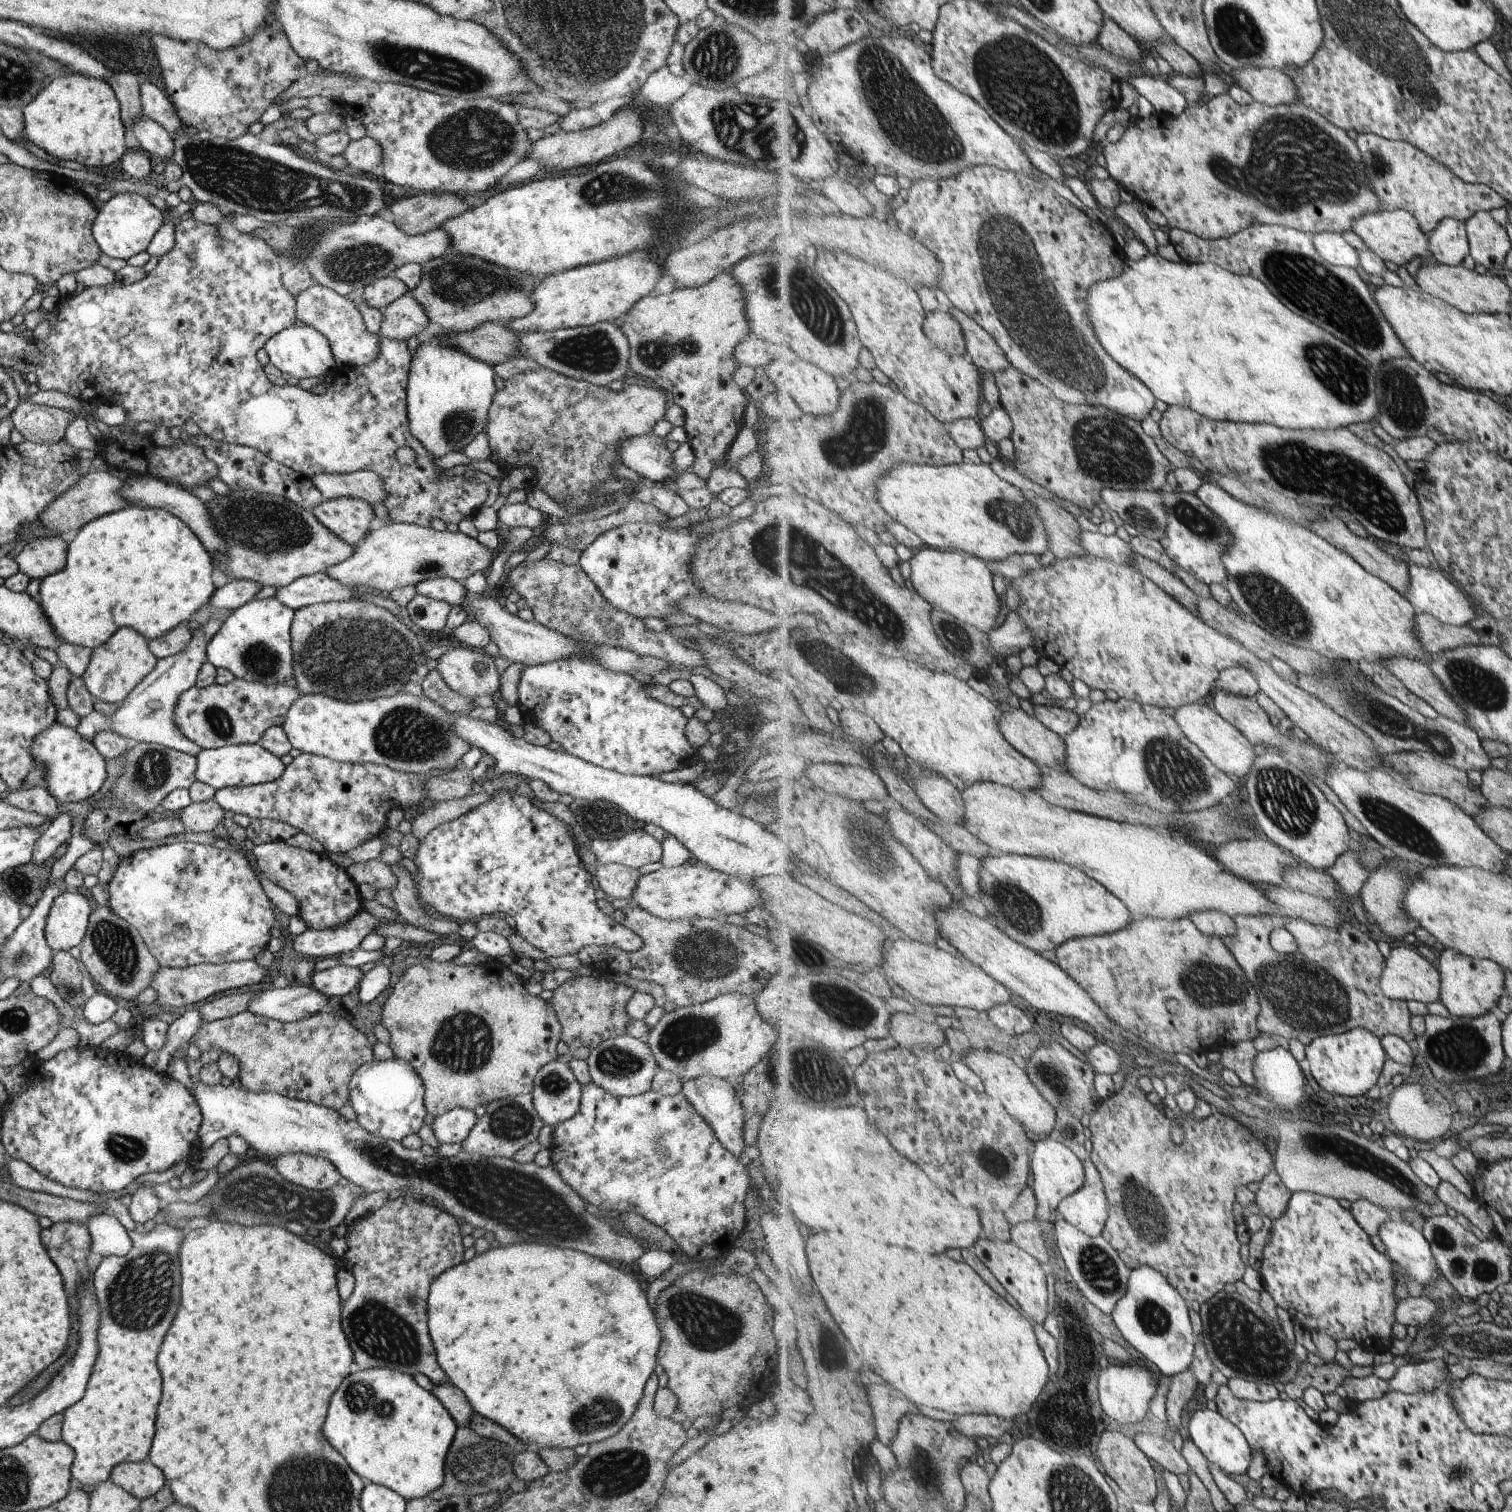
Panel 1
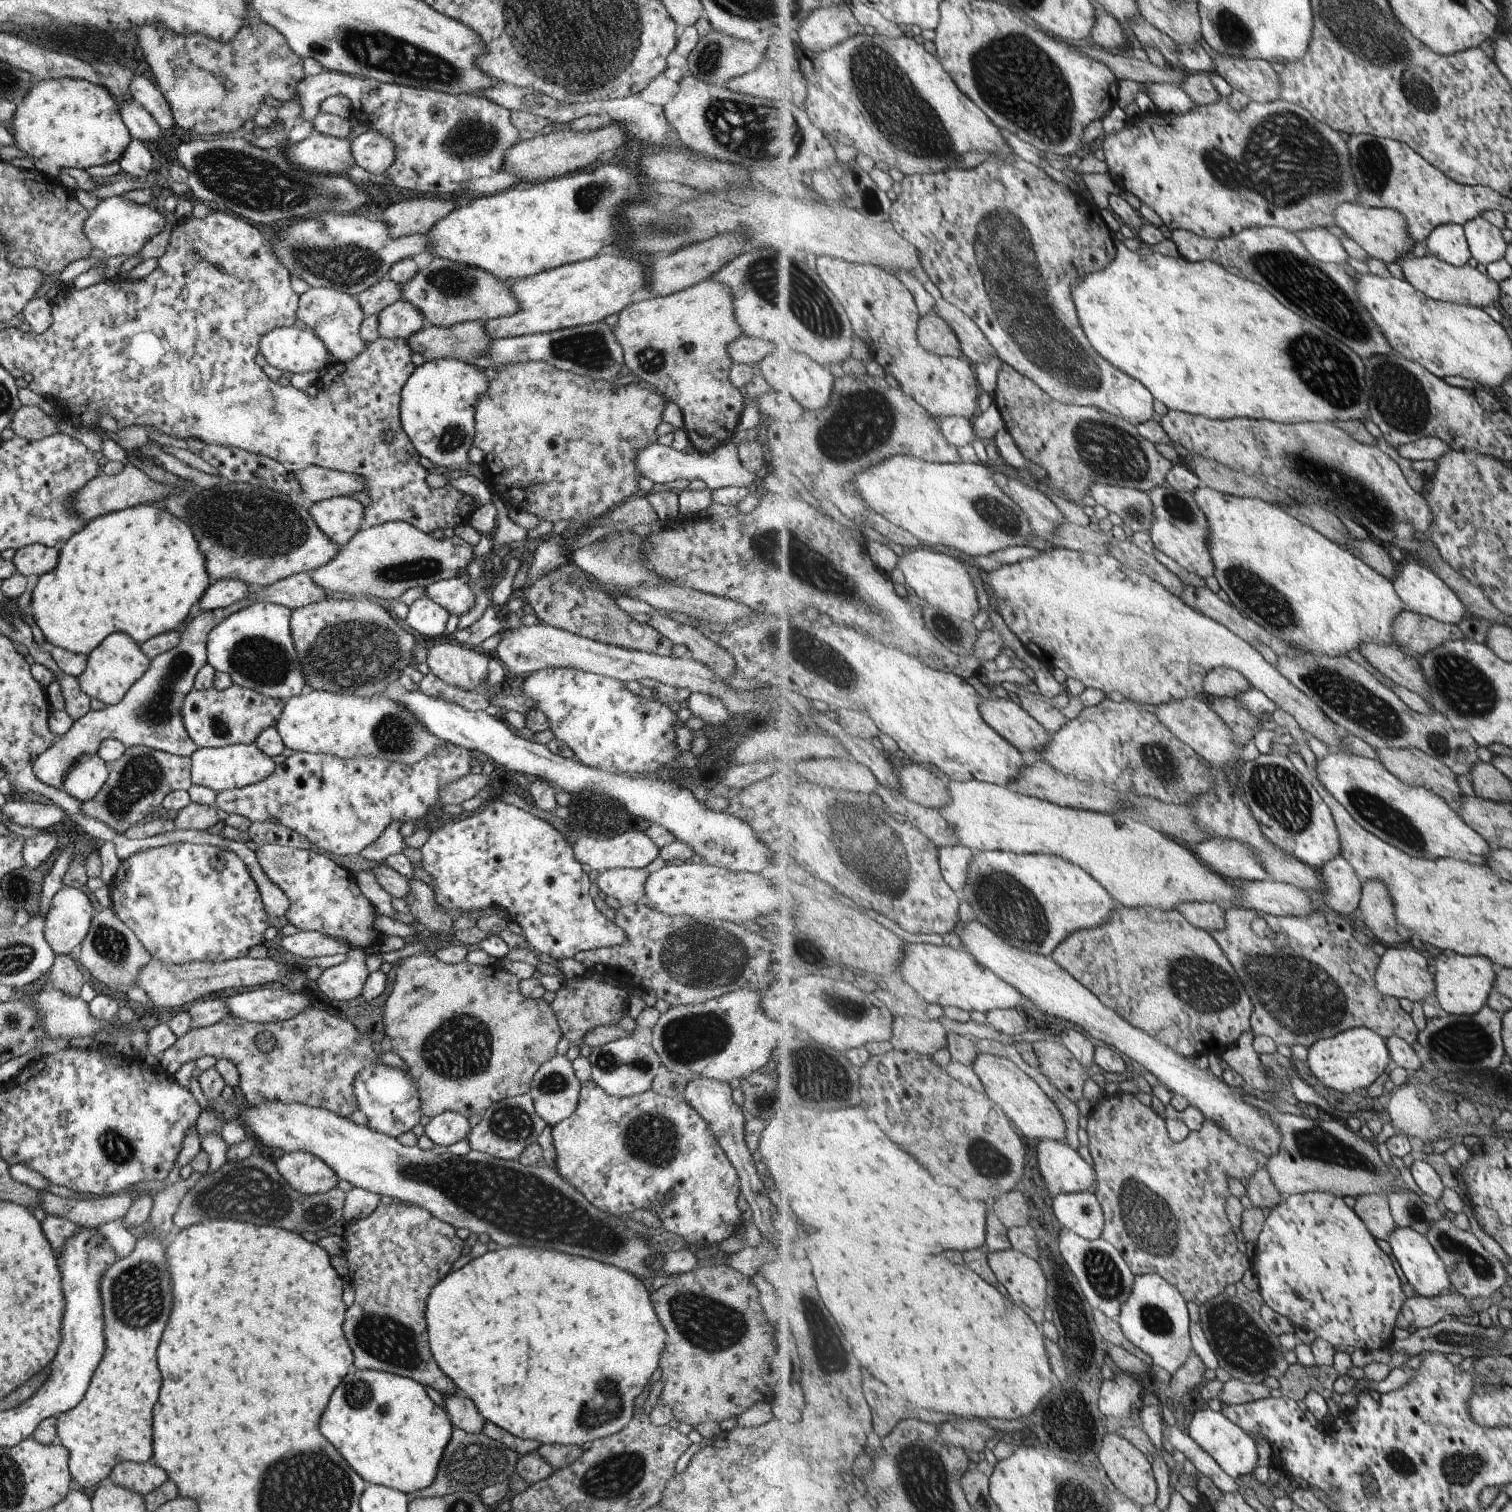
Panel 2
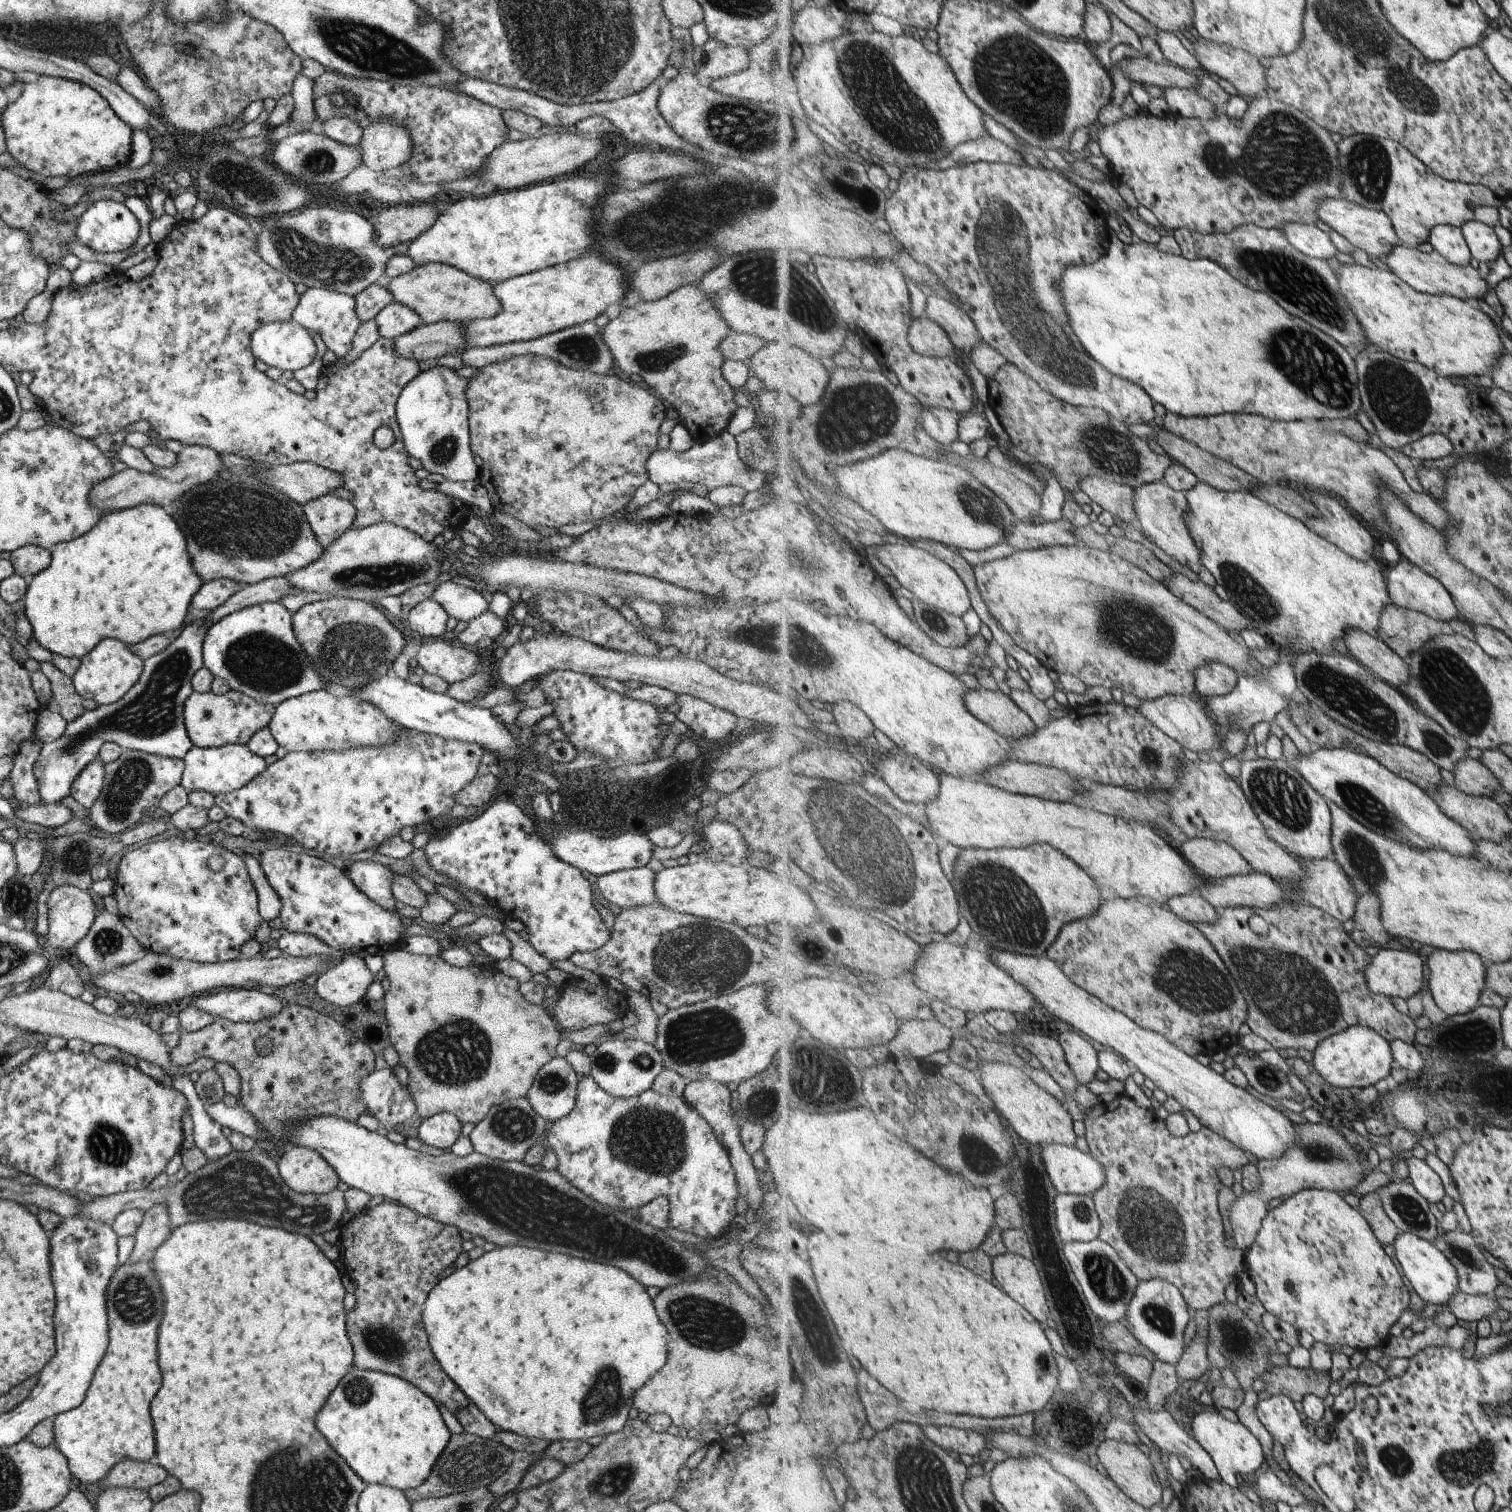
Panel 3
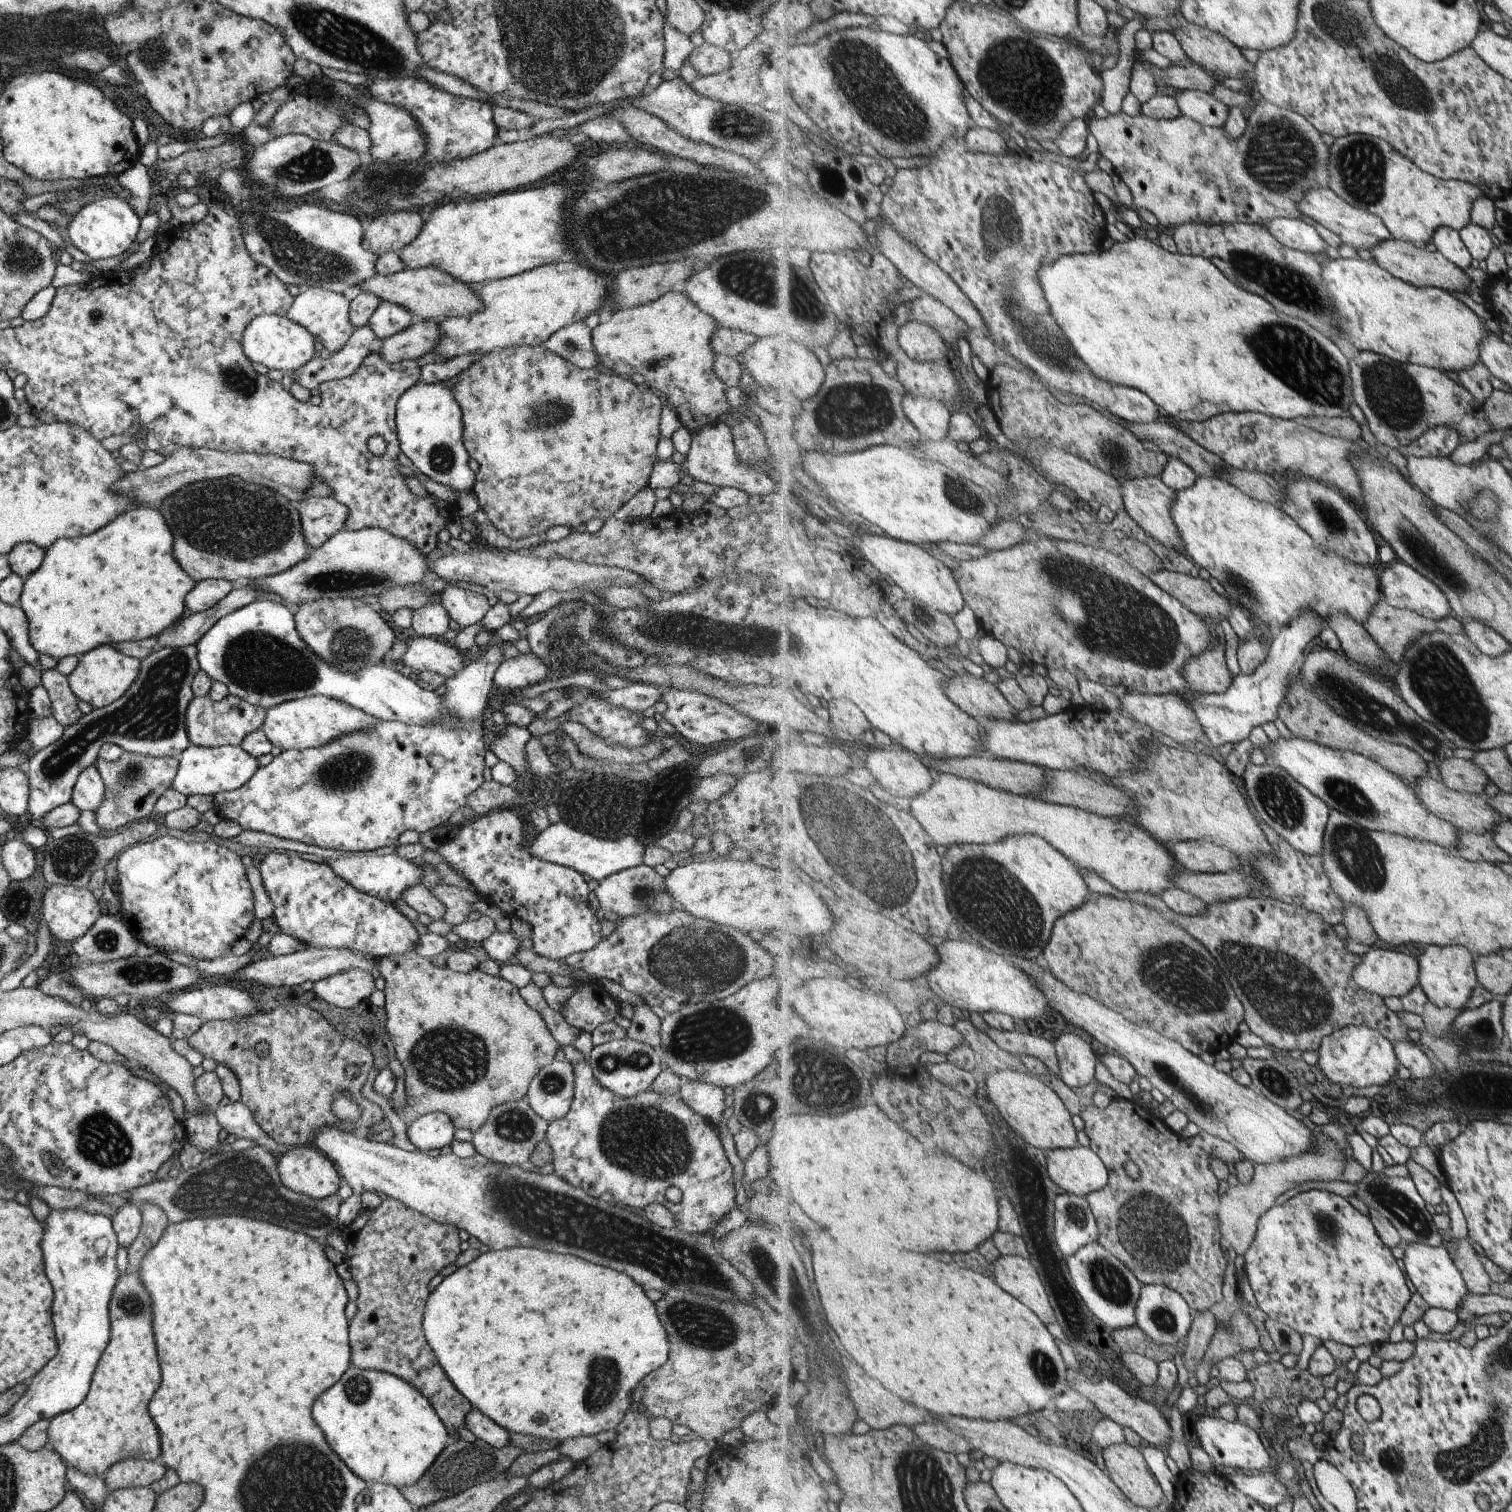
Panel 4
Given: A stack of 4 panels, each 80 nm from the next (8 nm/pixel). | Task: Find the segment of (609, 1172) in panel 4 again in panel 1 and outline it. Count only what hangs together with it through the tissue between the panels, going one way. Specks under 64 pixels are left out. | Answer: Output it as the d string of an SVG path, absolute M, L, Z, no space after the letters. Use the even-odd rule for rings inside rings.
M591 1082L581 1085L578 1111L570 1119L553 1127L551 1143L547 1149L550 1152L549 1164L554 1166L563 1182L584 1202L588 1202L591 1206L602 1211L617 1210L622 1215L627 1213L639 1215L647 1222L661 1227L667 1233L667 1236L673 1238L677 1246L681 1248L683 1256L693 1261L707 1262L724 1258L728 1250L735 1244L735 1240L747 1226L751 1225L745 1217L746 1212L743 1205L745 1192L752 1184L746 1163L733 1156L733 1153L730 1153L715 1138L711 1127L695 1112L695 1109L681 1091L674 1095L660 1095L658 1092L649 1090L630 1097L614 1097L611 1093L605 1092L600 1086Z

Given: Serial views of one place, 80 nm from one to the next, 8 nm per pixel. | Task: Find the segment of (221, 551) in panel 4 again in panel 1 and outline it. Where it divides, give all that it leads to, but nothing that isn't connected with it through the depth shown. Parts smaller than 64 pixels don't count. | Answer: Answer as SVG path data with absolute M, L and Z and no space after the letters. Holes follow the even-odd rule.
M231 491L227 497L216 494L215 500L206 505L214 527L226 542L225 554L219 552L211 557L212 564L217 565L229 581L245 579L277 589L295 579L325 573L354 551L354 545L330 533L311 511L283 497Z

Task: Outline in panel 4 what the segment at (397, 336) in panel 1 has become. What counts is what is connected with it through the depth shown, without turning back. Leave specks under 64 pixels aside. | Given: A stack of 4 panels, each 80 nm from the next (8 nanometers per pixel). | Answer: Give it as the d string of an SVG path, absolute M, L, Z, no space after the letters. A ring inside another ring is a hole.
M386 301L379 302L366 323L377 340L388 338L405 330L415 321L413 315L405 308Z

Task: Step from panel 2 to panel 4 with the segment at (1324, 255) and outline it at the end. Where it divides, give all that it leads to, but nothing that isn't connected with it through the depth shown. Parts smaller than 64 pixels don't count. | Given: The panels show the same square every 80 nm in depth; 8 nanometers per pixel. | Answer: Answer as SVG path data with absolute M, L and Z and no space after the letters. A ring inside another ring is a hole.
M1279 217L1263 226L1269 229L1285 246L1292 249L1317 254L1317 252L1325 252L1329 245L1311 224L1298 218Z

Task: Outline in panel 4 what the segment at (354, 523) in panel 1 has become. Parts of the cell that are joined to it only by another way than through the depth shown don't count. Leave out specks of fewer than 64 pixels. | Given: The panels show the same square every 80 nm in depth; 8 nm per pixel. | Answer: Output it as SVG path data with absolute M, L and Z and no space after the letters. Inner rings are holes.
M310 496L296 504L304 541L308 548L319 548L335 532L343 529L347 508L331 497Z

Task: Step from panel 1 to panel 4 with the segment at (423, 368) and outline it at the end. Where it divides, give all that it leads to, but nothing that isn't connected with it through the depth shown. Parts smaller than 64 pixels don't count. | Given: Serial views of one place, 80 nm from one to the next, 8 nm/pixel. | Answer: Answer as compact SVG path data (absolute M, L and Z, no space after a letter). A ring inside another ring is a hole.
M418 381L409 386L397 400L394 422L400 452L411 461L412 468L429 480L456 491L456 498L451 504L457 508L459 517L472 517L478 510L474 495L471 494L474 473L467 466L469 456L461 438L461 410L455 404L451 389L443 386L443 382L423 384Z

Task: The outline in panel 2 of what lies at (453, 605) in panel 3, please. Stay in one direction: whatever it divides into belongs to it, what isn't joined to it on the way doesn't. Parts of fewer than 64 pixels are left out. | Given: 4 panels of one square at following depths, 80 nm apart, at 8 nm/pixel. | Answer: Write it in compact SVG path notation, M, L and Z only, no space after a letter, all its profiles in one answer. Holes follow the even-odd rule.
M463 578L439 579L424 588L429 600L442 606L448 614L465 614L473 604L475 595Z

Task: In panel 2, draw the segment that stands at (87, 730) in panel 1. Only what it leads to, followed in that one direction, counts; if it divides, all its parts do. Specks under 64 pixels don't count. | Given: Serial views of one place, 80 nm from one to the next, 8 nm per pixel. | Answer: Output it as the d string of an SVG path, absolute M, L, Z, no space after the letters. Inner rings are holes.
M245 598L222 609L204 611L195 620L191 620L185 630L180 631L176 646L150 658L147 670L129 687L118 703L106 705L100 711L89 710L83 716L75 718L69 730L58 736L50 747L37 756L32 762L35 778L47 786L62 790L61 783L70 771L70 766L74 765L79 757L95 753L99 743L105 739L118 740L126 747L144 746L172 755L189 757L197 748L183 728L180 706L183 697L192 689L197 671L206 663L208 632L226 616L246 608L251 603L250 599Z

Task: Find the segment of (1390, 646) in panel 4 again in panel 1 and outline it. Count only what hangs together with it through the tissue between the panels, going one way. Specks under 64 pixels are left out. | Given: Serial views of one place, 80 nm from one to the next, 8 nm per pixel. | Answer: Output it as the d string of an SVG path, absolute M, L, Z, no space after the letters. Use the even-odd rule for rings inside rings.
M1417 613L1418 635L1430 653L1444 653L1461 647L1481 645L1481 632L1473 626L1441 622L1435 615Z

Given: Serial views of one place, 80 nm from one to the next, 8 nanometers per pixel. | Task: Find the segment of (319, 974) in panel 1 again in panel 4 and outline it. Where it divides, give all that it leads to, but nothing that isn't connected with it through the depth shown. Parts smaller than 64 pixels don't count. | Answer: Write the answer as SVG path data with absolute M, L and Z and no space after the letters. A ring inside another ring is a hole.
M349 968L339 974L315 981L312 990L328 1005L349 1010L359 1002L368 1000L374 990L374 980L370 972Z

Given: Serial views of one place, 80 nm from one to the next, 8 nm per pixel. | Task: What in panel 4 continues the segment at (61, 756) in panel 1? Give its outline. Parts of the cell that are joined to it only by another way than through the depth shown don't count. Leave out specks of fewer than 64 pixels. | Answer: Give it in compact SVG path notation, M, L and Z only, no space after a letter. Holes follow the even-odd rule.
M93 765L84 768L76 778L70 794L70 803L77 810L94 810L103 800L104 784L98 770Z

